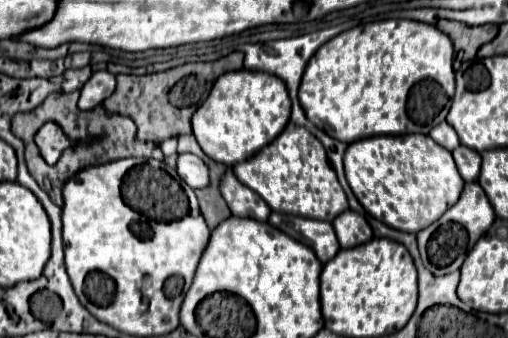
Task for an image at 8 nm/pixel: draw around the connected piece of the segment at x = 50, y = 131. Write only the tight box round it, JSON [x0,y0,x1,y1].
[36,121,74,165]

